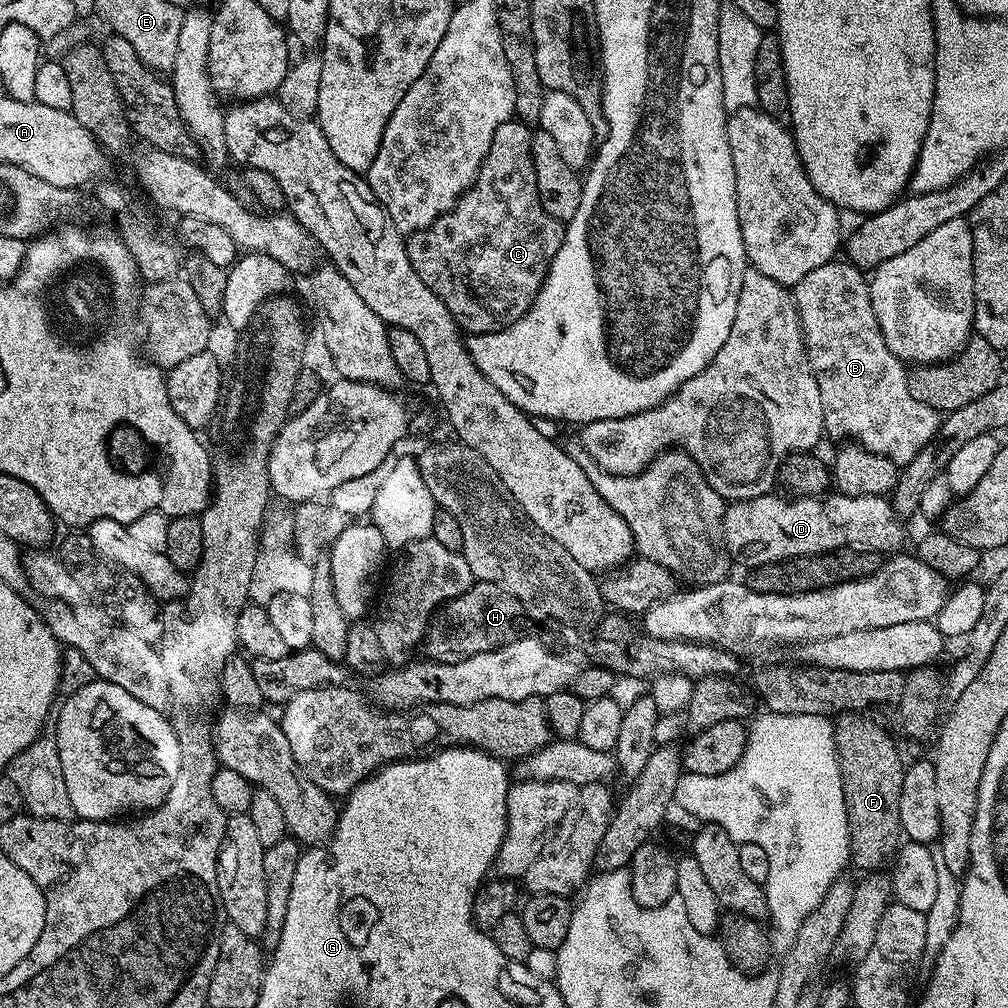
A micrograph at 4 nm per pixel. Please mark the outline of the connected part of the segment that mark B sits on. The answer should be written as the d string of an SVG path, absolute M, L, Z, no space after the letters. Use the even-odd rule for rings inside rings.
M833 258L826 266L810 270L802 282L794 285L800 335L808 365L818 382L818 390L822 390L825 433L840 440L836 442L852 441L861 444L866 450L882 454L896 465L903 466L916 457L922 446L935 438L942 416L926 406L926 402L918 402L918 398L910 394L909 369L904 361L892 353L890 346L886 346L886 338L882 338L882 330L870 302L869 283L869 277L844 258Z

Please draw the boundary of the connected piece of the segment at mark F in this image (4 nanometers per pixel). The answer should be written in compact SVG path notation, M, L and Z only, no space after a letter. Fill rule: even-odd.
M844 714L834 724L836 757L840 763L842 794L850 830L850 860L864 874L883 869L895 857L902 843L898 794L902 794L902 778L906 767L906 760L900 757L891 734L868 716L871 715Z

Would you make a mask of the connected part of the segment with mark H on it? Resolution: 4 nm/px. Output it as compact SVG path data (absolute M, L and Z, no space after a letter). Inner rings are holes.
M482 580L472 583L464 594L436 609L423 638L422 648L428 651L429 661L438 664L462 662L474 654L489 652L519 640L529 631L528 624L529 617L514 594L502 586Z

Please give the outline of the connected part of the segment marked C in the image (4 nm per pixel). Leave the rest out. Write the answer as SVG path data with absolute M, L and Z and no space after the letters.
M513 118L502 122L502 126L498 126L498 130L494 130L494 142L490 142L490 150L482 162L475 182L460 195L460 201L446 214L439 216L429 228L421 232L411 233L406 240L410 266L414 266L418 278L422 278L422 282L426 282L426 286L430 286L430 290L434 290L434 294L438 294L438 298L442 298L446 310L450 310L450 314L456 319L458 327L468 334L497 332L503 328L509 328L511 324L518 322L518 318L525 316L528 312L528 307L536 301L540 287L544 285L548 268L554 262L554 258L564 241L565 225L559 220L550 218L550 214L546 214L546 210L542 210L542 202L538 198L538 182L534 178L534 164L530 154L532 133L533 129L518 119Z

